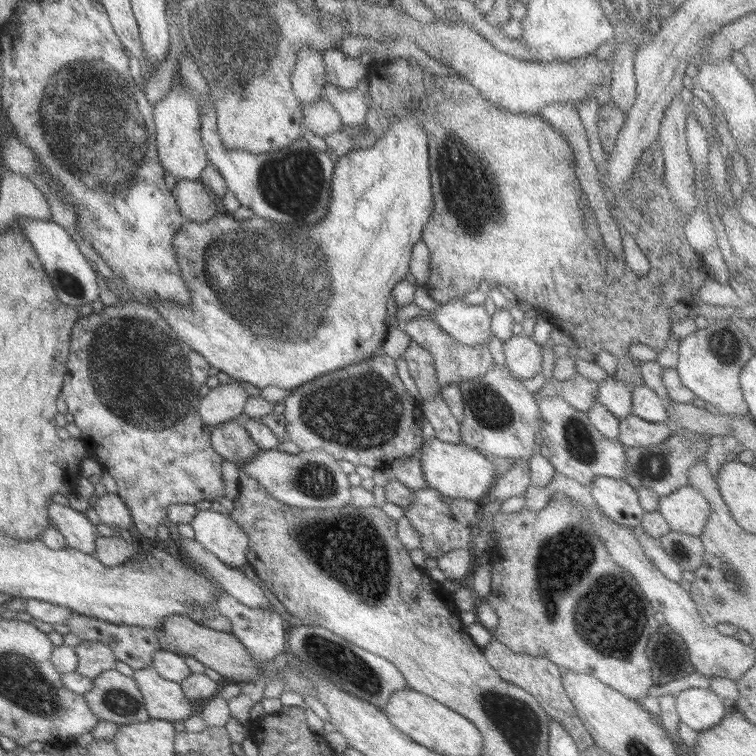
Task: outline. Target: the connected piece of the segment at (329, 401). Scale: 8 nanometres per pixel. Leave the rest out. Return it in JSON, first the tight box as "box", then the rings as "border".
{"box":[282,351,421,469],"border":[[[380,351],[361,363],[295,387],[282,403],[285,439],[301,452],[323,450],[355,467],[379,469],[395,458],[413,454],[421,444],[418,403],[397,377],[394,362]]]}

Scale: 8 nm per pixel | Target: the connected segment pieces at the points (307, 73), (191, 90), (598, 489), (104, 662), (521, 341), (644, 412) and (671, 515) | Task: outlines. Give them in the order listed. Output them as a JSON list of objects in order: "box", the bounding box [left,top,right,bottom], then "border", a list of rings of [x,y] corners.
[{"box":[290,46,326,108],"border":[[[303,46],[297,51],[296,61],[291,71],[290,88],[301,108],[316,102],[326,84],[325,64],[321,49]]]},{"box":[152,44,211,181],"border":[[[181,44],[181,56],[175,62],[171,74],[172,84],[169,93],[152,107],[152,122],[156,140],[156,158],[161,169],[177,180],[197,181],[208,161],[199,137],[200,102],[211,101],[208,85],[199,74],[189,52]]]},{"box":[589,476,643,528],"border":[[[597,476],[589,484],[595,506],[618,525],[633,528],[638,526],[643,509],[637,500],[635,489],[623,479]]]},{"box":[74,642,115,679],"border":[[[85,642],[74,647],[77,656],[75,673],[92,679],[97,674],[115,668],[115,656],[100,643]]]},{"box":[503,334,542,380],"border":[[[524,334],[511,335],[503,341],[504,367],[516,379],[527,380],[542,371],[542,348]]]},{"box":[631,386,666,422],"border":[[[635,386],[631,390],[631,415],[649,422],[664,422],[666,405],[650,388]]]},{"box":[656,484,709,537],"border":[[[685,484],[659,497],[656,511],[663,516],[670,531],[698,537],[709,515],[709,504],[697,490]]]}]

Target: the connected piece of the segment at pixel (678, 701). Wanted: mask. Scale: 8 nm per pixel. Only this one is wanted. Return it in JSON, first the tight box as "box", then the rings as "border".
{"box":[674,687,726,733],"border":[[[709,687],[681,690],[674,698],[674,708],[678,722],[697,733],[713,727],[726,714],[722,698]]]}

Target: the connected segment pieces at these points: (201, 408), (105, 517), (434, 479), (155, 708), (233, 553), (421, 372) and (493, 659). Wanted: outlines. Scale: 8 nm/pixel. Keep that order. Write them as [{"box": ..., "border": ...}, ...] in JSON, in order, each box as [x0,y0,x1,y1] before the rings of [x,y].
[{"box":[197,379,249,427],"border":[[[231,379],[226,384],[218,383],[197,399],[197,414],[201,422],[209,427],[234,421],[243,412],[247,397],[249,396],[238,381]]]},{"box":[92,493,131,529],"border":[[[105,493],[92,499],[92,508],[105,526],[117,526],[117,528],[128,529],[131,524],[129,510],[123,500],[116,494]]]},{"box":[419,437,496,500],"border":[[[431,437],[423,443],[419,464],[427,487],[452,499],[480,500],[496,478],[493,464],[479,451],[469,448],[461,442],[451,444],[437,440],[435,437]]]},{"box":[131,666,197,724],"border":[[[150,666],[134,670],[131,678],[141,694],[144,710],[150,719],[171,724],[175,724],[175,721],[182,723],[197,712],[197,705],[183,697],[180,683],[165,680]]]},{"box":[189,510,247,569],"border":[[[198,510],[189,526],[193,529],[193,540],[222,564],[233,569],[246,564],[247,534],[227,514]]]},{"box":[400,341,440,401],"border":[[[409,341],[400,358],[405,361],[409,375],[421,395],[420,401],[427,401],[431,397],[440,395],[429,352],[421,348],[417,343]]]},{"box":[482,638,595,753],"border":[[[491,638],[490,642],[482,648],[482,654],[487,664],[508,683],[517,685],[528,692],[530,696],[537,701],[543,713],[551,720],[561,725],[565,729],[565,733],[573,739],[577,745],[579,753],[583,753],[589,747],[595,747],[593,740],[579,718],[575,715],[573,704],[564,692],[561,684],[561,669],[549,662],[545,657],[529,656],[511,652],[507,646],[500,644],[497,640]]]}]

